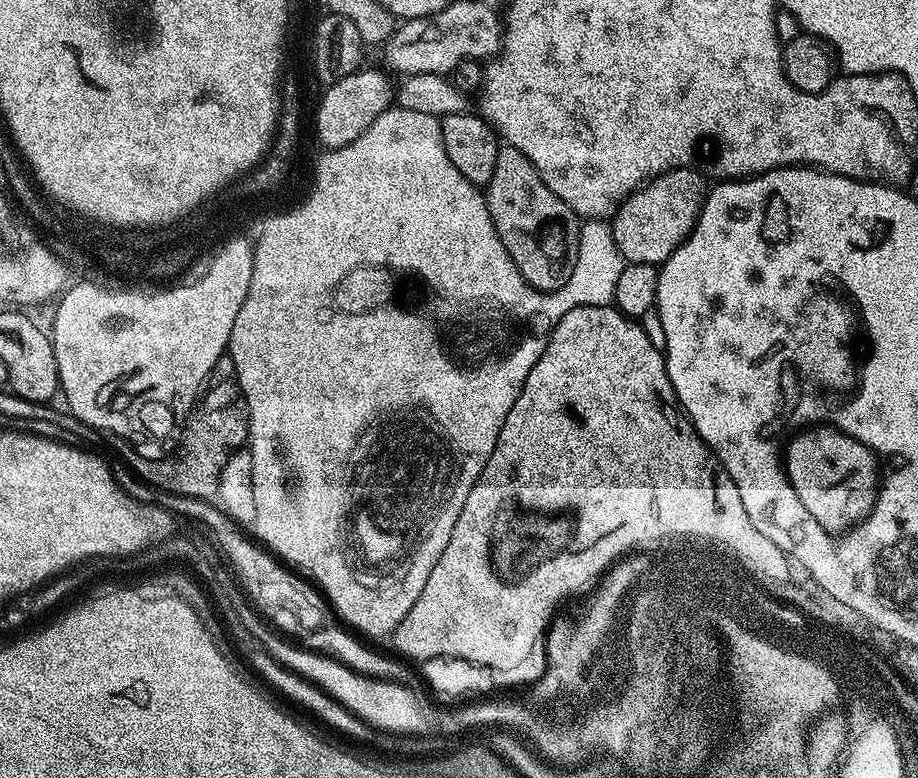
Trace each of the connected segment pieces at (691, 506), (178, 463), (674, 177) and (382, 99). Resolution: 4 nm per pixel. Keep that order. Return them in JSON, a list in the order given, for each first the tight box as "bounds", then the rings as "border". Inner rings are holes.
[{"bounds":[390,304,789,668],"border":[[[583,304],[562,314],[562,318],[553,326],[538,362],[534,362],[530,374],[526,374],[524,385],[518,394],[518,402],[510,406],[510,414],[506,414],[506,422],[502,422],[494,454],[490,454],[482,474],[474,482],[470,494],[466,494],[462,514],[458,514],[458,522],[454,522],[454,530],[450,533],[450,542],[446,542],[446,550],[442,550],[442,558],[438,558],[434,570],[430,570],[430,578],[426,578],[426,586],[422,586],[418,602],[410,606],[406,618],[402,618],[395,632],[391,633],[390,640],[396,643],[401,657],[411,661],[416,656],[423,656],[428,660],[435,655],[448,655],[454,659],[469,660],[472,664],[481,664],[482,667],[497,668],[519,664],[519,659],[527,655],[526,604],[552,604],[559,609],[567,596],[591,593],[621,557],[636,550],[636,540],[652,540],[652,536],[660,536],[660,532],[700,532],[720,537],[720,540],[731,542],[736,552],[741,552],[745,559],[753,563],[753,567],[767,573],[770,579],[789,579],[788,553],[774,546],[774,542],[770,542],[770,538],[766,538],[766,534],[762,534],[762,530],[758,530],[758,526],[750,522],[750,514],[746,514],[746,506],[742,506],[742,494],[738,494],[738,486],[734,486],[730,474],[720,465],[719,458],[706,446],[704,439],[695,432],[688,417],[684,415],[668,377],[663,351],[658,347],[657,341],[655,344],[648,337],[647,330],[640,324],[643,323],[625,316],[612,304]]]},{"bounds":[131,356,248,501],"border":[[[221,356],[214,372],[224,380],[213,379],[199,397],[198,403],[188,413],[180,432],[180,443],[175,449],[180,456],[176,454],[176,460],[165,457],[156,464],[144,464],[144,460],[136,460],[131,466],[132,471],[153,489],[161,488],[164,494],[172,493],[203,501],[215,501],[219,494],[219,476],[222,474],[222,468],[226,466],[232,452],[247,445],[248,403],[239,384],[233,379],[231,356]]]},{"bounds":[611,168,705,264],"border":[[[672,168],[625,196],[611,217],[614,246],[629,264],[664,264],[694,230],[704,205],[705,177],[695,168]]]},{"bounds":[316,66,394,149],"border":[[[364,66],[323,89],[324,97],[316,108],[316,136],[325,144],[325,149],[341,148],[354,142],[386,109],[393,107],[394,84],[388,81],[389,73],[384,72]]]}]

